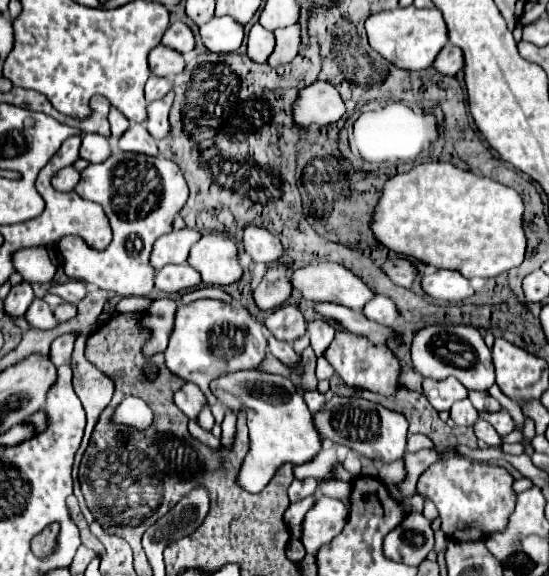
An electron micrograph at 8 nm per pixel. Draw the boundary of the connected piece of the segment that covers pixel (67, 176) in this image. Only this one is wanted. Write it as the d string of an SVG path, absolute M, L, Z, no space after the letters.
M61 168L57 174L51 178L51 186L59 192L71 192L73 186L79 182L79 172L75 168Z

